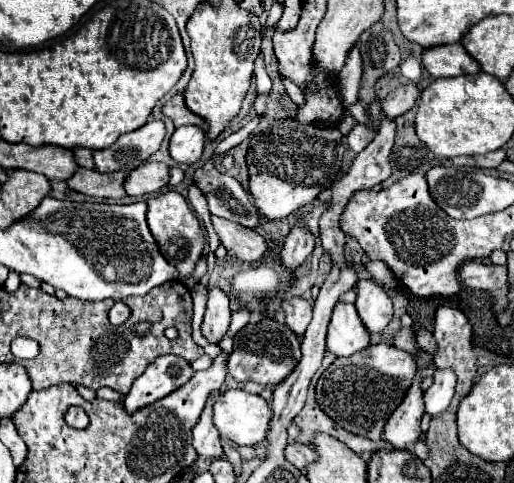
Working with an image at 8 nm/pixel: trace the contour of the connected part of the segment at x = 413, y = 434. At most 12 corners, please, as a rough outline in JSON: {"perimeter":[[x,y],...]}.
{"perimeter":[[433,365],[417,371],[403,403],[385,423],[383,437],[409,449],[421,437],[423,391]]}

